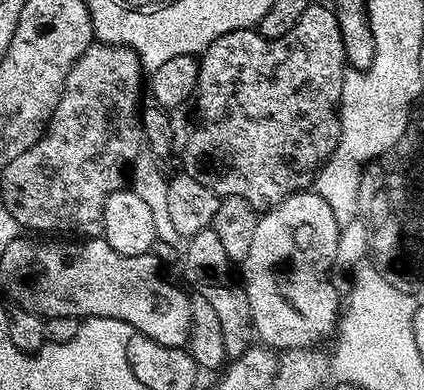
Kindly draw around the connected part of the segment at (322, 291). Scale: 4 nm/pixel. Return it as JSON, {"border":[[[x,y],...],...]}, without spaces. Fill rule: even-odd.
{"border":[[[298,192],[288,195],[271,210],[258,217],[255,236],[251,240],[251,252],[243,263],[245,295],[251,304],[253,329],[256,337],[274,351],[303,351],[316,347],[324,334],[332,335],[339,322],[339,293],[330,278],[336,245],[339,244],[341,226],[335,220],[331,208],[316,192]]]}

